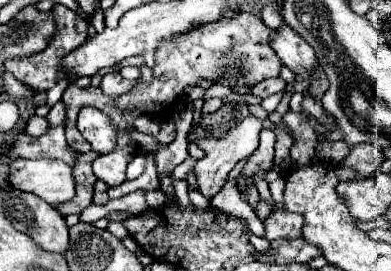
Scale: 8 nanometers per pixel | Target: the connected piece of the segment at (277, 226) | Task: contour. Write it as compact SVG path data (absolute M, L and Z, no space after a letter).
M276 210L276 212L264 222L266 238L268 238L270 242L272 242L272 240L278 240L278 238L284 238L284 240L300 238L300 236L302 236L302 226L304 226L304 218L302 218L300 214L280 212L280 210Z

